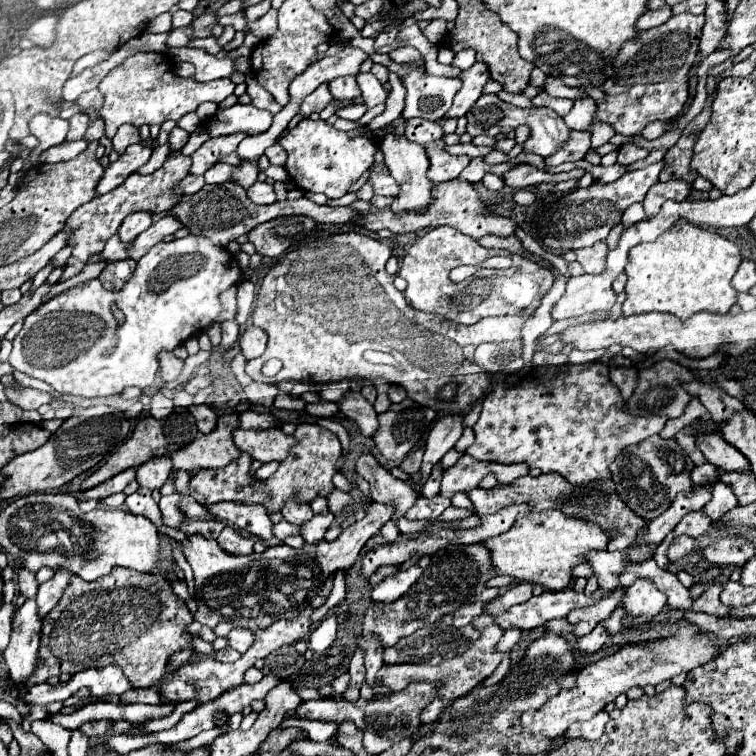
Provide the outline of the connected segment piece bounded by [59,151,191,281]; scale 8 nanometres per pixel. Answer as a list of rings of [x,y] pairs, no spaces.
[[[173,151],[167,157],[167,161],[163,163],[163,167],[157,169],[155,173],[151,173],[151,175],[131,173],[125,179],[125,183],[119,185],[117,189],[113,189],[105,195],[97,195],[87,205],[81,205],[79,209],[75,209],[75,213],[71,213],[71,217],[67,219],[67,225],[65,225],[65,229],[71,231],[67,245],[73,245],[73,253],[67,259],[65,271],[59,281],[67,281],[69,277],[77,275],[93,253],[103,251],[107,239],[117,233],[119,225],[123,223],[123,219],[127,215],[131,215],[135,211],[147,211],[147,213],[153,213],[155,217],[161,217],[167,213],[167,209],[171,209],[171,205],[177,205],[183,197],[181,189],[177,189],[177,183],[189,175],[189,167],[191,167],[191,159],[185,157],[181,151]]]

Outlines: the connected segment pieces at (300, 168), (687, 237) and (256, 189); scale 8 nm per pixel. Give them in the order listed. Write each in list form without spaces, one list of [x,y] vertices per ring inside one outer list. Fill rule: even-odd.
[[[303,119],[301,123],[297,123],[297,127],[289,129],[279,143],[289,155],[285,169],[295,187],[299,187],[301,191],[325,193],[329,199],[343,197],[349,185],[355,183],[373,165],[373,155],[379,149],[377,141],[363,137],[349,139],[345,131],[337,131],[321,119]]]
[[[685,221],[679,227],[671,227],[651,243],[639,243],[629,253],[627,263],[627,301],[623,303],[623,315],[633,313],[671,313],[679,319],[689,319],[693,313],[727,313],[735,303],[737,291],[731,287],[731,279],[741,263],[739,247],[725,237],[689,225]]]
[[[257,181],[255,185],[251,185],[251,189],[247,191],[247,197],[251,201],[255,201],[257,205],[271,205],[271,203],[277,201],[275,191],[273,191],[273,185],[261,183],[261,181]]]

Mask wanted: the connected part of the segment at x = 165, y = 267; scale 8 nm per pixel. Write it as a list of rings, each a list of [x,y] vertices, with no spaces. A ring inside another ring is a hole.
[[[187,235],[173,241],[161,241],[137,261],[131,279],[123,285],[121,291],[107,291],[99,279],[91,279],[39,305],[25,319],[23,329],[13,339],[9,363],[21,373],[45,381],[59,395],[107,397],[121,395],[125,387],[147,389],[151,387],[155,371],[159,369],[159,351],[173,351],[189,337],[203,333],[221,311],[219,293],[233,285],[239,285],[241,279],[243,277],[237,261],[223,247],[207,241],[205,237]],[[113,303],[117,303],[119,309],[125,313],[125,323],[121,327],[117,327],[111,315]]]

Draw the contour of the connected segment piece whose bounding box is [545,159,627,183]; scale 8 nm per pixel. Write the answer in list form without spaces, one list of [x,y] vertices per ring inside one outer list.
[[[582,159],[581,161],[563,163],[557,167],[546,167],[545,171],[549,173],[560,173],[573,170],[575,168],[582,168],[585,171],[590,171],[594,180],[601,183],[610,183],[617,180],[627,170],[627,166],[620,165],[615,163],[614,165],[603,167],[602,165],[592,165],[586,160]]]

